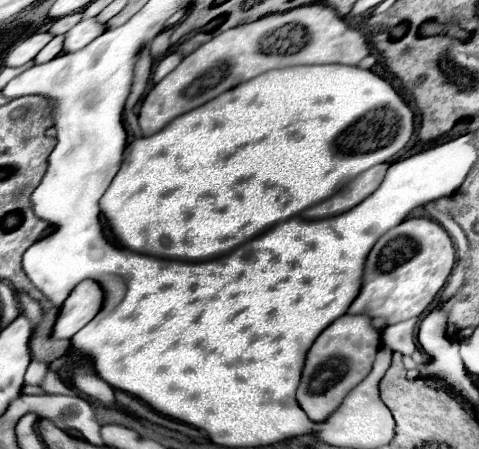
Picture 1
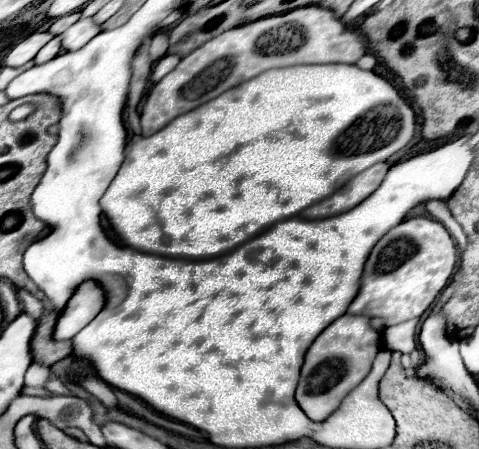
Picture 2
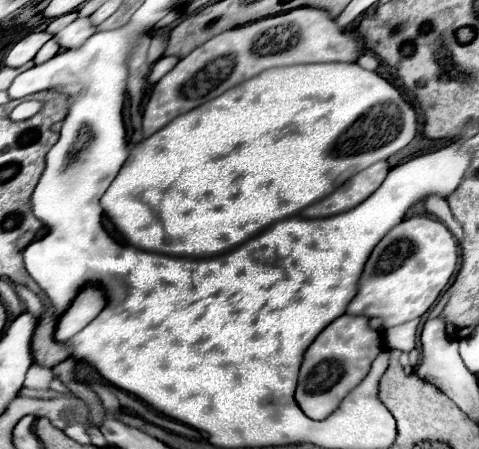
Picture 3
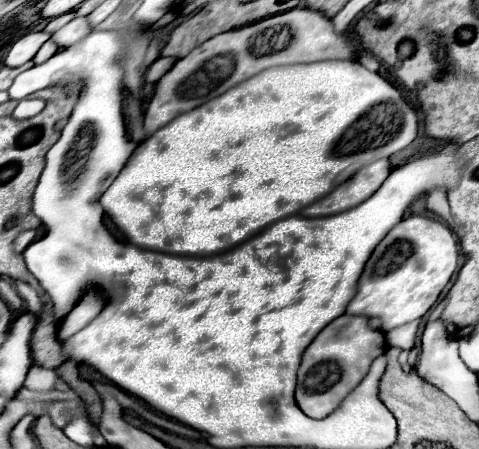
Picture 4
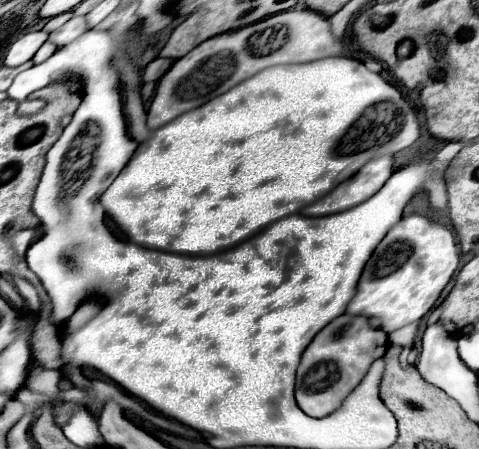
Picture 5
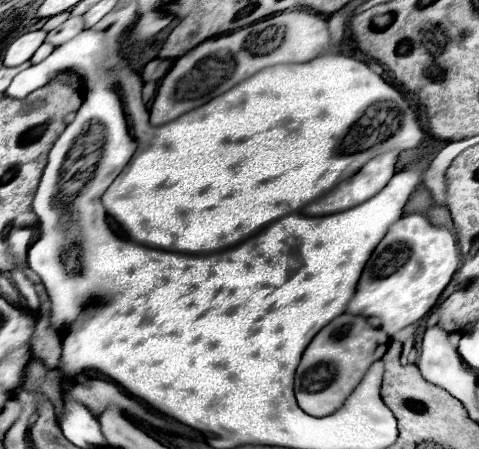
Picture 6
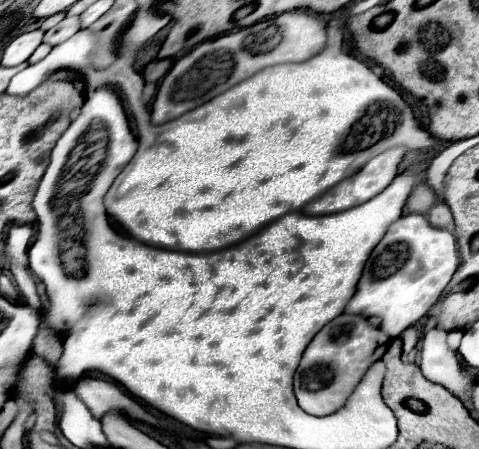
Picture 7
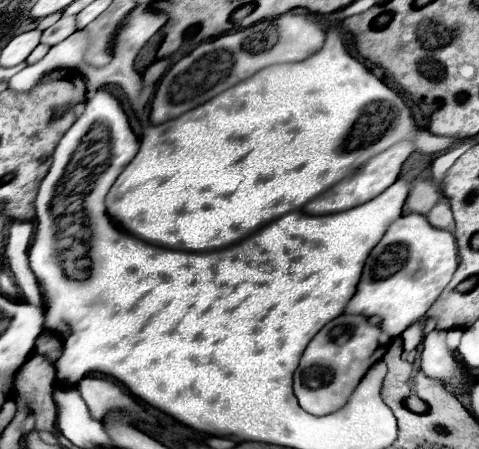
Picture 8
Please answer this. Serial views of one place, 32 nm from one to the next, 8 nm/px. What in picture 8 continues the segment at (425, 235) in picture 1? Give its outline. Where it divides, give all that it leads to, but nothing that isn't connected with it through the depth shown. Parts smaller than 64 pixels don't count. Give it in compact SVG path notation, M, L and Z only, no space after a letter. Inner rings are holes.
M422 214L400 216L372 248L358 290L344 312L380 316L382 330L390 336L400 336L410 324L418 322L428 312L452 280L458 266L454 246L454 236L448 230L434 228Z

